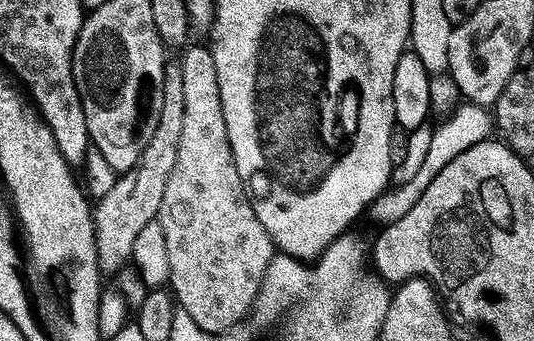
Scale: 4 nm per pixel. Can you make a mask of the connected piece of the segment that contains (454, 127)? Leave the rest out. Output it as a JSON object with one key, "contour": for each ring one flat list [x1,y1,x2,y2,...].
{"contour":[[458,102,440,121,442,121,441,124,433,127,427,157,424,158,423,165,420,166,415,179,402,184,395,195,390,194,388,197,382,197,373,202,371,216,373,215,377,225,399,221,399,217,403,217,403,213,407,213,411,209,411,205,415,205,415,201,419,201,419,197,423,197,423,189,427,189,427,185,431,185,431,181,435,181,435,173,439,173,439,169,443,169,443,165,447,165,447,161,455,161,455,157,459,157,459,153,463,153,463,149,488,139,491,135,490,112,484,107,477,106,476,103]]}

